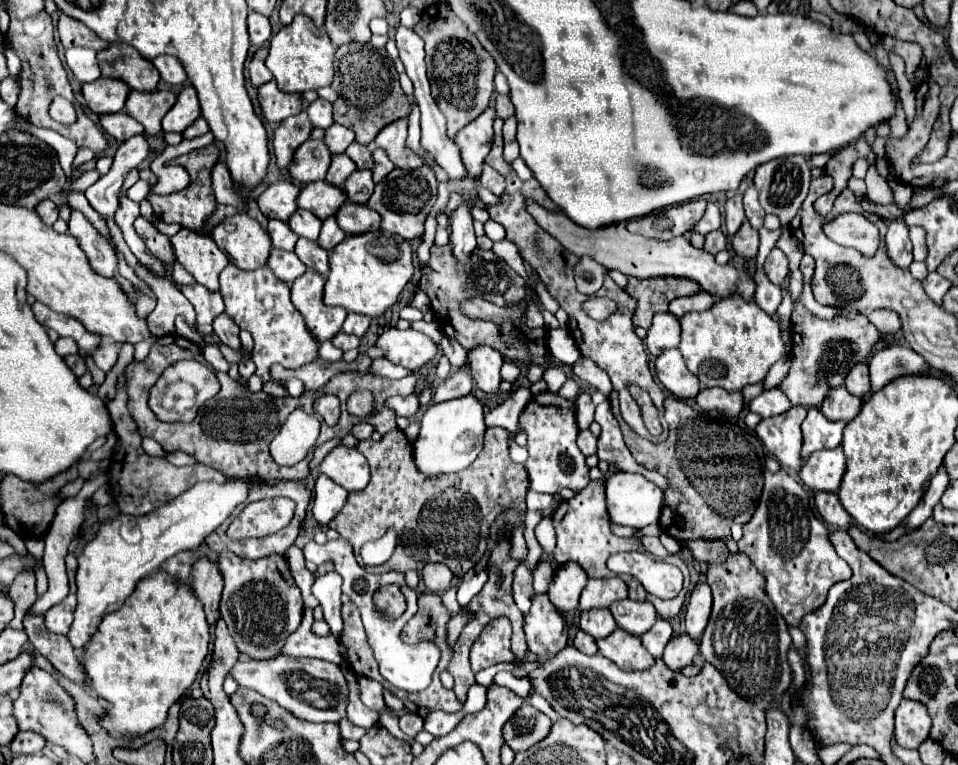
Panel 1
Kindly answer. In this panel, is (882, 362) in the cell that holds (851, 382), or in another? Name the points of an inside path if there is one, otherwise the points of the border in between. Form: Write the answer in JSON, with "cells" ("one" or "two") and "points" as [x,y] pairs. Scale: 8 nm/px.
{"cells":"two","points":[[863,399],[863,397],[871,390],[869,365]]}

